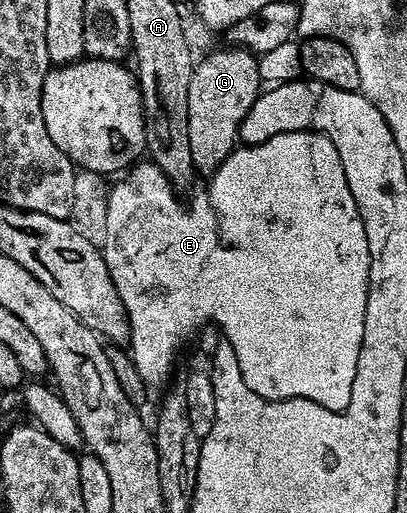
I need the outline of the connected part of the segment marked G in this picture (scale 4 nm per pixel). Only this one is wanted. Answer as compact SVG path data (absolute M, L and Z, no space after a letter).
M233 46L223 47L223 52L214 52L203 55L200 66L196 70L196 82L193 95L193 117L192 117L192 154L195 169L199 173L213 174L217 172L219 165L222 165L234 151L240 140L242 124L245 118L253 110L253 106L260 97L258 87L264 84L264 77L260 71L260 60L253 52L244 48Z

